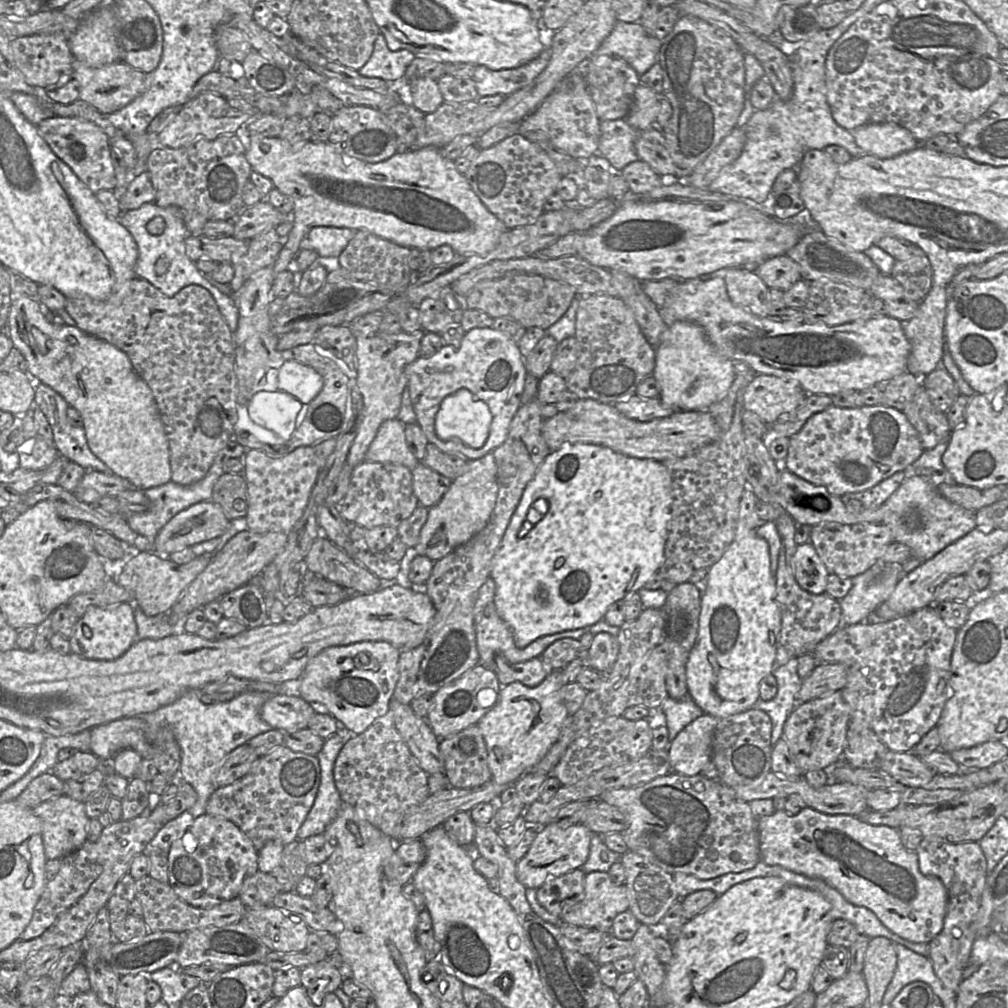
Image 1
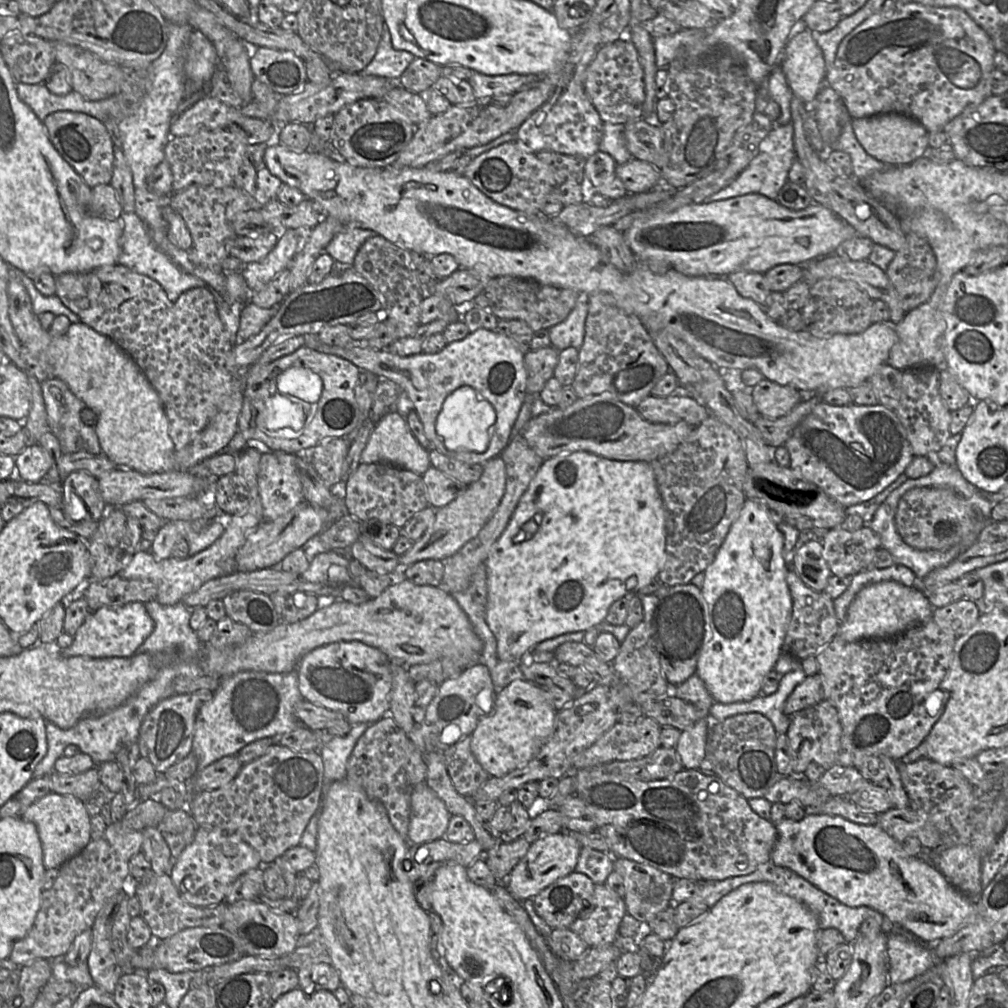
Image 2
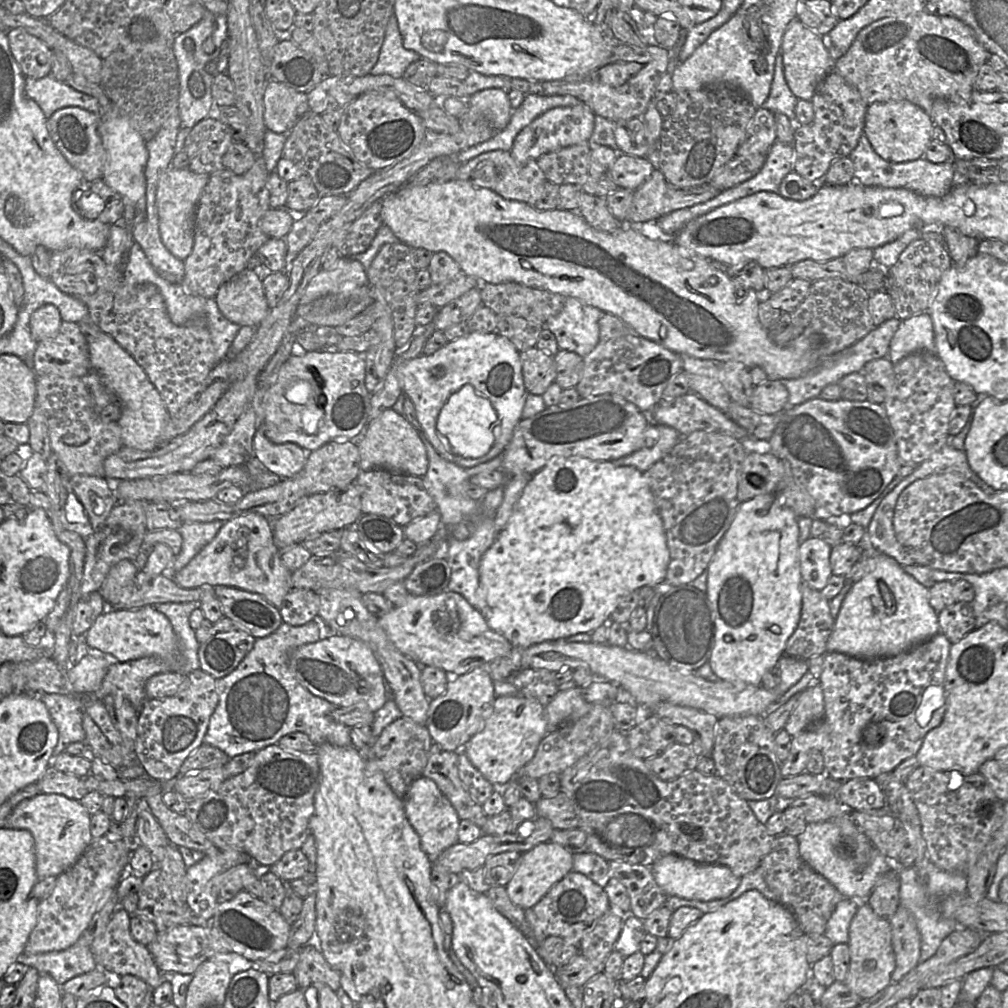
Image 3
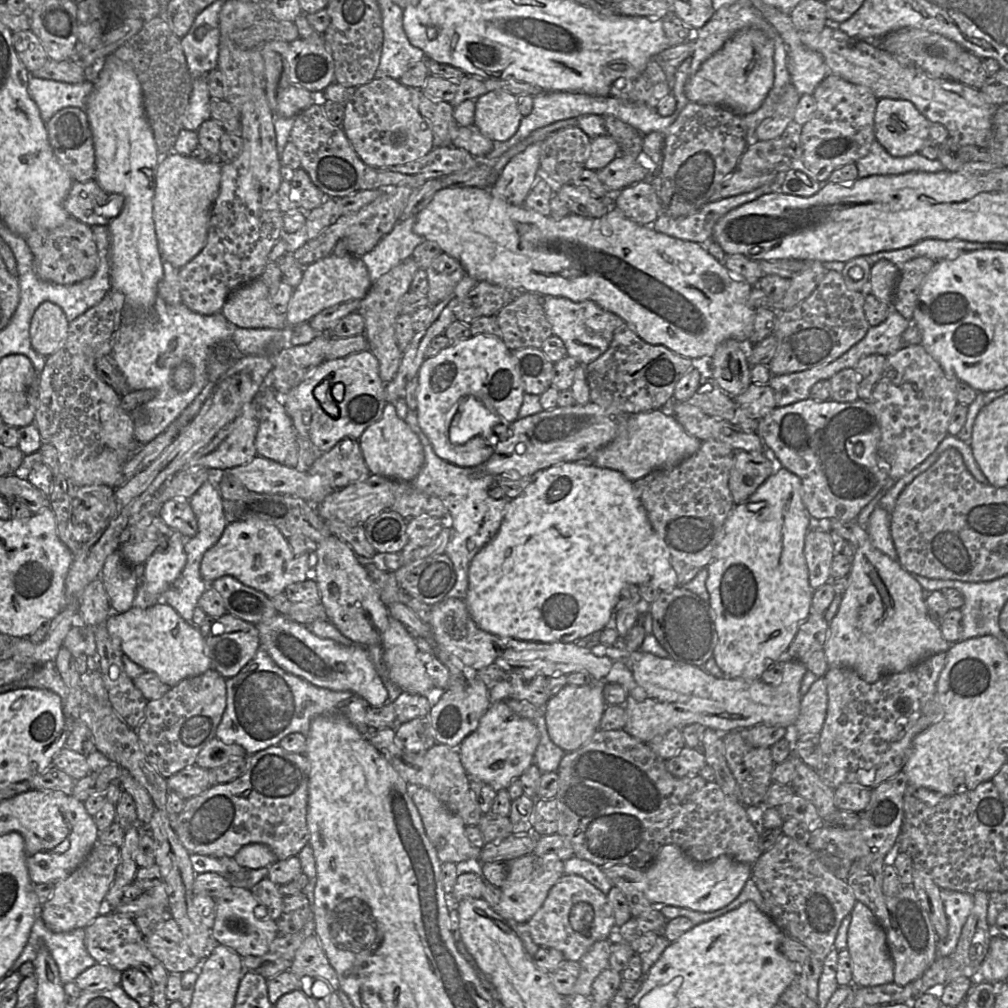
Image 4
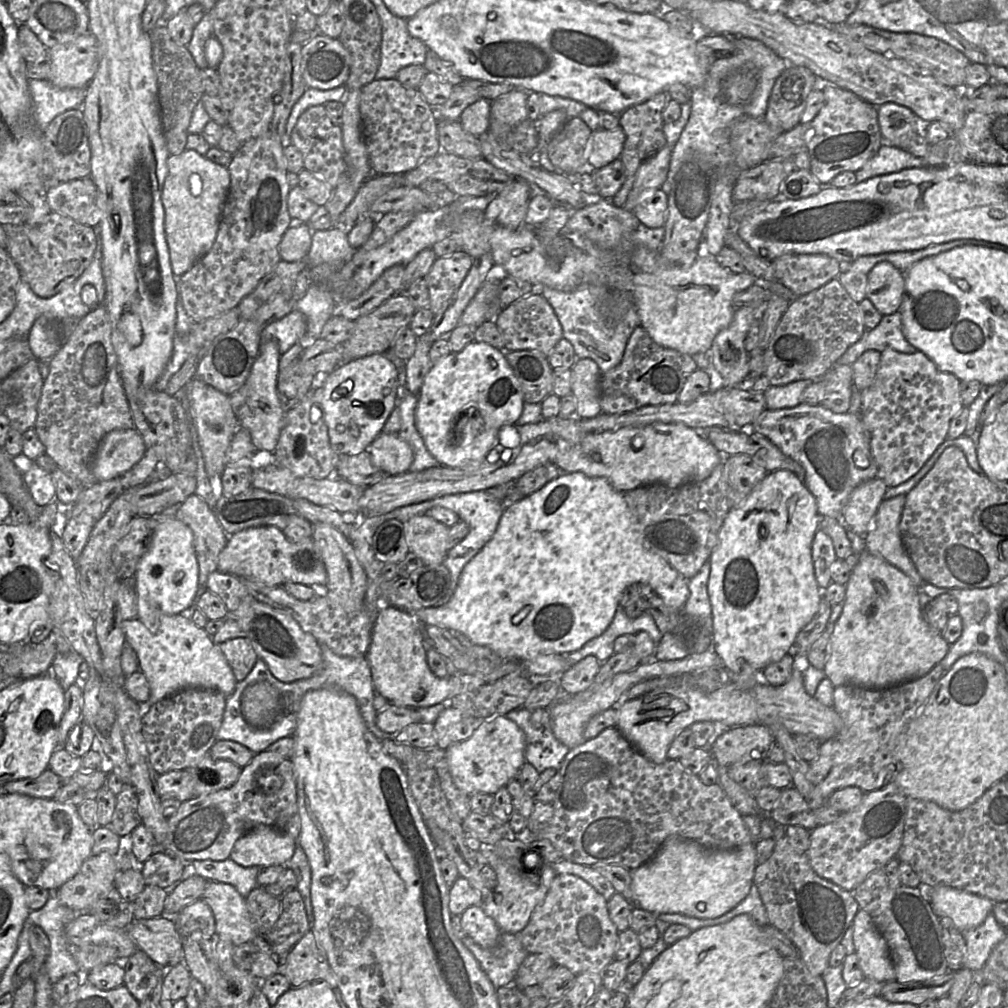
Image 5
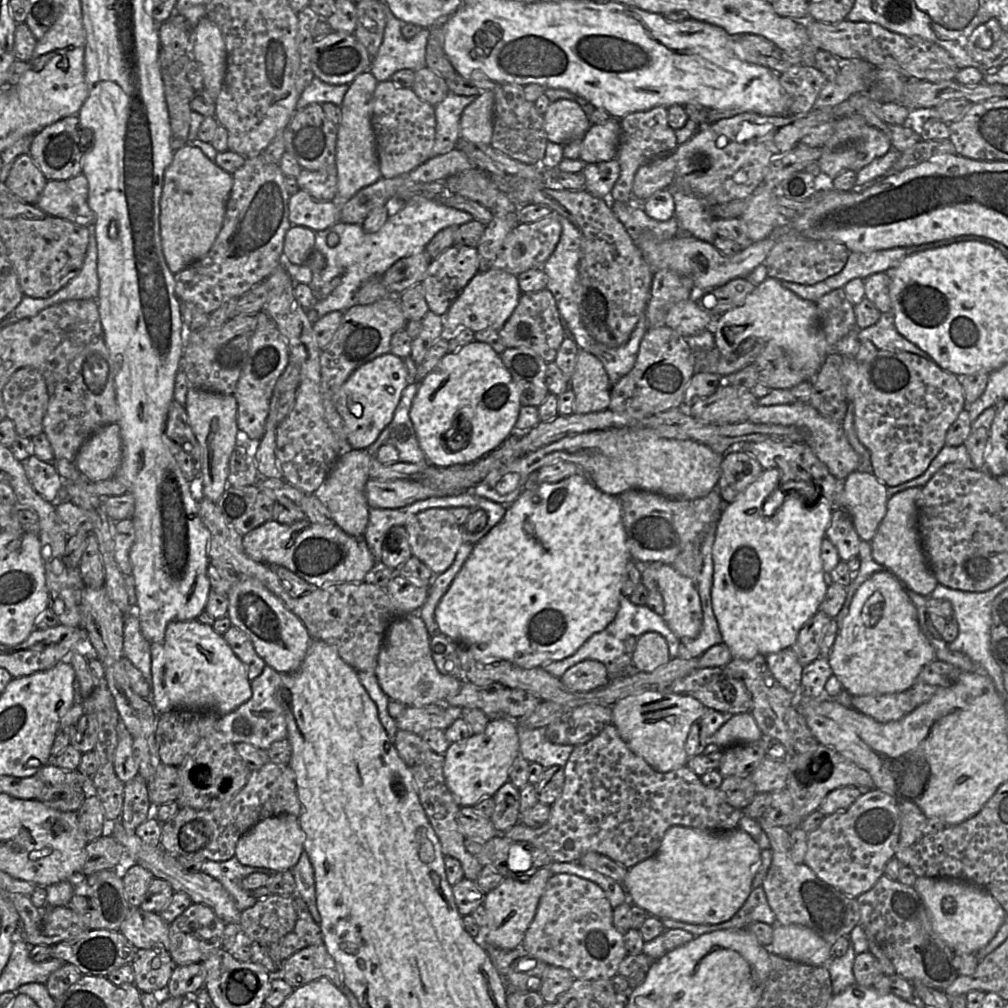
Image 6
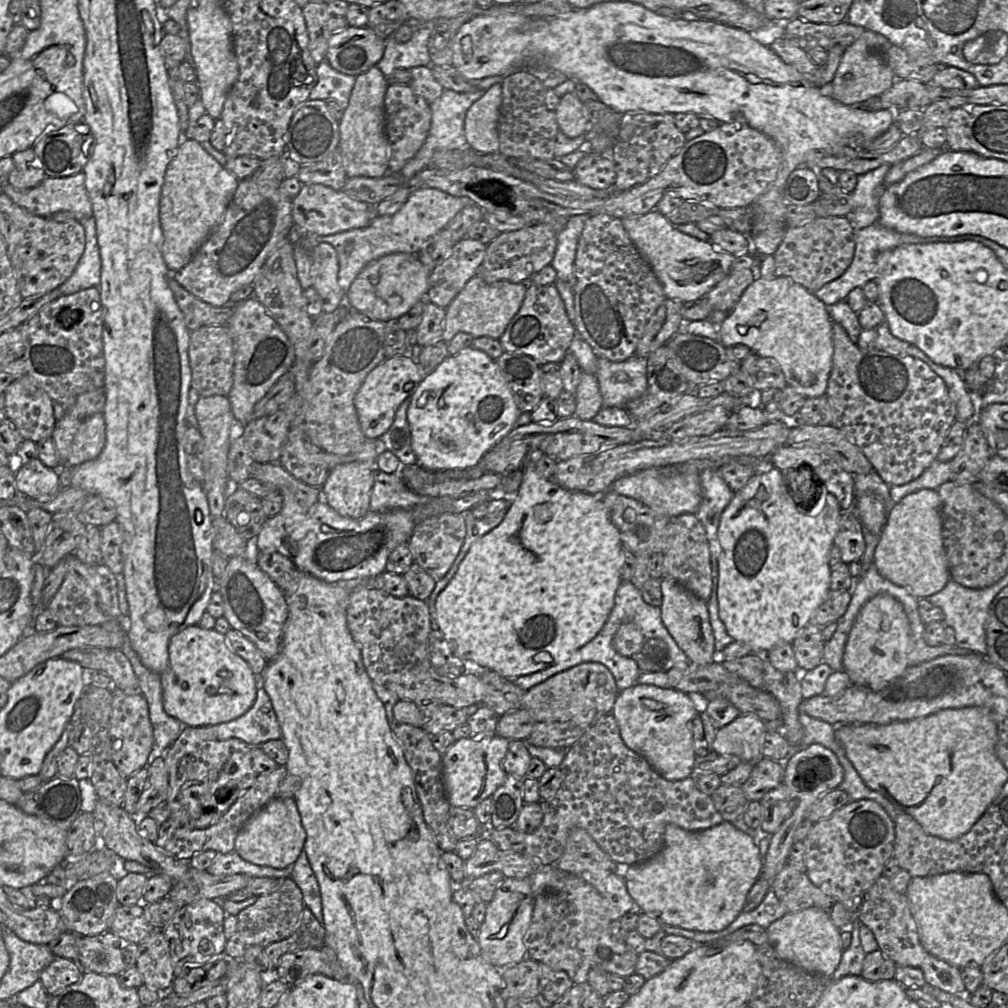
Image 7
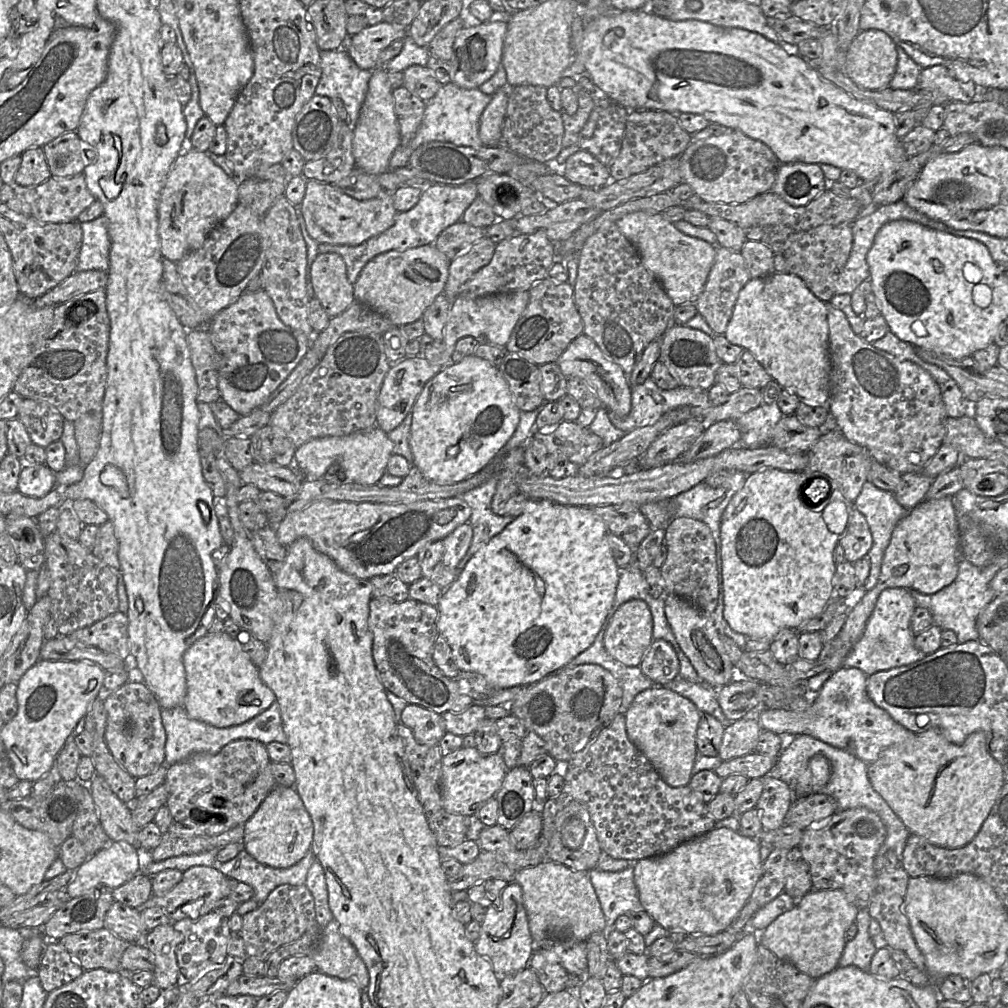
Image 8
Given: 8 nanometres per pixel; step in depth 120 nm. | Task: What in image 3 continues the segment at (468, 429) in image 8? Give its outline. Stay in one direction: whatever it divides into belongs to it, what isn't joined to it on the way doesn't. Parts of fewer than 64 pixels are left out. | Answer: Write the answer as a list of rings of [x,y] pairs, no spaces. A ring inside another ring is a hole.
[[[470,332],[465,337],[460,337],[454,341],[448,342],[444,347],[442,347],[441,349],[439,349],[438,351],[436,351],[432,355],[424,355],[422,353],[420,356],[418,356],[414,359],[408,360],[406,362],[402,362],[398,365],[396,365],[396,359],[395,359],[395,366],[396,366],[396,369],[395,369],[396,370],[396,376],[399,380],[400,385],[401,385],[403,394],[406,397],[409,397],[412,400],[412,402],[414,403],[415,408],[416,408],[418,421],[420,422],[420,425],[421,425],[426,437],[428,438],[430,443],[433,445],[435,450],[444,459],[456,464],[460,467],[471,468],[471,467],[477,466],[479,464],[488,462],[488,461],[492,460],[493,458],[497,457],[499,454],[503,453],[503,451],[505,450],[505,448],[508,446],[508,444],[510,443],[510,441],[512,439],[514,428],[516,427],[518,422],[521,420],[521,414],[522,414],[522,411],[523,411],[523,408],[525,405],[525,401],[526,401],[526,397],[528,394],[528,391],[525,389],[525,386],[524,386],[524,379],[523,379],[523,375],[522,375],[522,366],[521,366],[521,361],[520,361],[520,352],[515,348],[515,346],[507,338],[501,336],[497,332],[493,332],[493,333]],[[466,384],[472,385],[475,388],[475,390],[478,392],[478,394],[481,394],[482,397],[487,398],[491,402],[493,408],[495,409],[495,411],[498,415],[498,423],[494,429],[495,441],[494,441],[493,445],[491,446],[490,450],[485,455],[477,457],[477,458],[465,458],[465,457],[462,457],[462,456],[459,456],[459,455],[456,455],[455,453],[453,453],[453,451],[451,450],[447,441],[443,437],[441,439],[440,435],[438,434],[438,431],[437,431],[437,419],[438,419],[438,416],[439,416],[441,409],[443,408],[443,406],[445,405],[445,403],[447,402],[449,397],[453,393],[460,390],[460,388]]]

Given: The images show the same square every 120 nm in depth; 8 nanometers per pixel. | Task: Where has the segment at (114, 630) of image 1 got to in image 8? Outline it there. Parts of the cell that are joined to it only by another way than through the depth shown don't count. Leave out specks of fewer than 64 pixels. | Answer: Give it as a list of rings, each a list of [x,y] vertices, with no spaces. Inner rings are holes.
[[[208,633],[199,638],[184,653],[183,664],[187,692],[182,707],[191,719],[227,728],[245,723],[277,701],[262,682],[259,668],[226,633]]]

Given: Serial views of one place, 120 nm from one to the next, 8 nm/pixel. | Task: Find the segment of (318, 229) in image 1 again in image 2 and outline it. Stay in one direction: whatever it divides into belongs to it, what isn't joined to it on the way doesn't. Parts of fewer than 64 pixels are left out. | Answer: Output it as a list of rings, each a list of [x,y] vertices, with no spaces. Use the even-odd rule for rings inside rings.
[[[344,227],[334,235],[324,251],[336,262],[351,267],[359,248],[368,238],[375,235],[372,230]]]

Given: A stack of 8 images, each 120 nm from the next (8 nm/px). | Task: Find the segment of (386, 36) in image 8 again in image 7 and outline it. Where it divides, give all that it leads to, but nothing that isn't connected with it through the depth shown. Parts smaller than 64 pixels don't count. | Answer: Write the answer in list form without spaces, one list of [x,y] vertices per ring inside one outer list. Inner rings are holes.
[[[348,26],[330,36],[325,60],[340,73],[358,76],[375,66],[384,50],[385,40],[373,30]]]

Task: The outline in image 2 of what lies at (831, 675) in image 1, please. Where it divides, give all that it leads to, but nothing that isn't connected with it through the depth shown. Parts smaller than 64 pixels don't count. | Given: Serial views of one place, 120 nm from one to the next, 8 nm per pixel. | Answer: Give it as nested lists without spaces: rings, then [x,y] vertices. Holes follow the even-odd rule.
[[[820,674],[807,676],[787,698],[783,712],[792,716],[796,712],[812,707],[824,700],[824,692]]]

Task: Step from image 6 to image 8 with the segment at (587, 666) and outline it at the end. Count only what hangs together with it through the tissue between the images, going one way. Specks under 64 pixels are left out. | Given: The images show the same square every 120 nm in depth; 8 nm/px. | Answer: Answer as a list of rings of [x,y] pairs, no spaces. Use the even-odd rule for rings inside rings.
[[[581,664],[561,669],[556,674],[526,686],[509,704],[509,709],[529,732],[535,732],[544,740],[548,753],[557,761],[559,768],[563,768],[574,754],[581,751],[620,713],[622,694],[621,686],[609,671],[596,664]]]

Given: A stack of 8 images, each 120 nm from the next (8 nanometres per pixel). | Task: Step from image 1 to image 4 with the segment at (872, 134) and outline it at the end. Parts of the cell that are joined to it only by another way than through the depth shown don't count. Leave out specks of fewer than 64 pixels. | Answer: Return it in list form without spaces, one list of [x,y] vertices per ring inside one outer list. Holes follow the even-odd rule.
[[[881,98],[877,101],[875,140],[894,157],[919,153],[929,137],[932,123],[908,100]]]

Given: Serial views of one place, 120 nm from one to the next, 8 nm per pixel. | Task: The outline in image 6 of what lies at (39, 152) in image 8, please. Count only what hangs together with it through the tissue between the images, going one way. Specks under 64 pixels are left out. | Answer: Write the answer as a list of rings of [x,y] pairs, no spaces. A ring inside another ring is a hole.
[[[27,153],[16,158],[5,180],[5,185],[23,201],[36,205],[47,181]]]

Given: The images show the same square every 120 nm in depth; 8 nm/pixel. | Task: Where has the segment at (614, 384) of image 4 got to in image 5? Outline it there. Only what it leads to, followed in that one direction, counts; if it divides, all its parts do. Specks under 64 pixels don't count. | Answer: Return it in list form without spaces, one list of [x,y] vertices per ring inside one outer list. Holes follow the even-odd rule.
[[[639,326],[629,337],[620,364],[601,375],[601,411],[606,414],[619,414],[646,405],[679,403],[678,396],[687,378],[697,369],[698,365],[693,356],[658,345]]]

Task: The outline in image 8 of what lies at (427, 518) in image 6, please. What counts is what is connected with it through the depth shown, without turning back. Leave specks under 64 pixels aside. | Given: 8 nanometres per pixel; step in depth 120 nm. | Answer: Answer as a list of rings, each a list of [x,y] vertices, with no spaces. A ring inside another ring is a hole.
[[[467,522],[443,539],[424,546],[416,556],[422,575],[441,589],[448,588],[457,577],[457,566],[470,547],[472,535]]]

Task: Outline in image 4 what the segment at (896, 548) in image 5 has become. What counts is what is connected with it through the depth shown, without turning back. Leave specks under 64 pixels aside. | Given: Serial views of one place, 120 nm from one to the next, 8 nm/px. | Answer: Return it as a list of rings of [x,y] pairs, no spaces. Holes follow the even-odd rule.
[[[878,505],[866,525],[872,544],[893,560],[898,560],[891,534],[891,514]]]

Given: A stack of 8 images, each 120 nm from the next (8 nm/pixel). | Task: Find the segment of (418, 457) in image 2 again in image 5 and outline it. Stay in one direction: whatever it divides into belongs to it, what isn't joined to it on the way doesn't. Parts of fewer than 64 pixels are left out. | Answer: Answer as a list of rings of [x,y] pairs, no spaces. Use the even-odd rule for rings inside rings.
[[[379,434],[366,449],[372,464],[388,474],[395,476],[410,469],[413,451],[410,445],[398,434]]]

